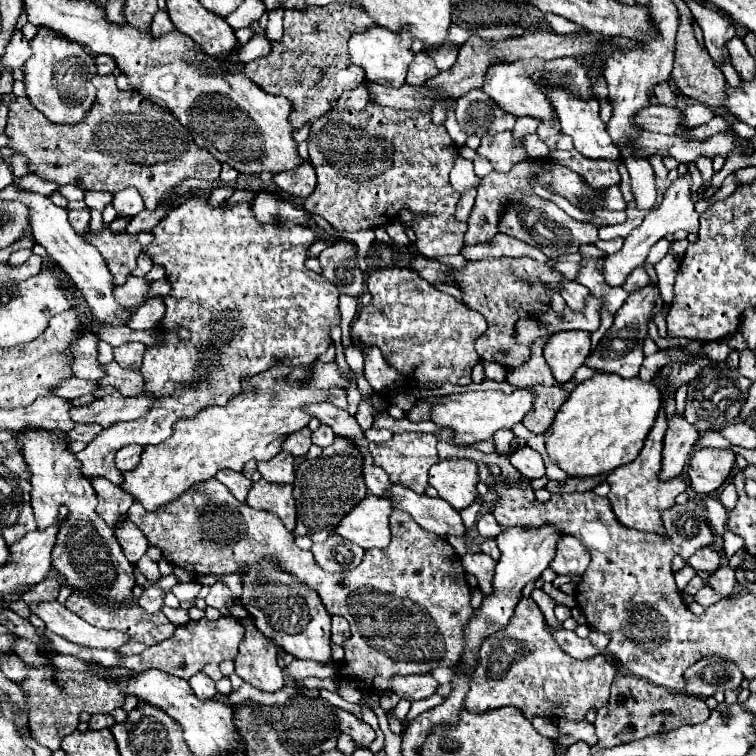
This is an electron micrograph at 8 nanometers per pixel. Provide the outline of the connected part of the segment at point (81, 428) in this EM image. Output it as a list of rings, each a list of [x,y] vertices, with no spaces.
[[[76,424],[76,426],[68,432],[68,440],[70,440],[70,442],[76,442],[76,440],[92,442],[100,430],[102,430],[100,426],[84,426],[84,424]]]

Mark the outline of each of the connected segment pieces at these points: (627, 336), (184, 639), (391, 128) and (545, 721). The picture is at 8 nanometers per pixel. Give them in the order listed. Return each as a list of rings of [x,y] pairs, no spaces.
[[[644,286],[636,292],[632,292],[628,296],[628,300],[624,302],[624,306],[616,312],[616,320],[610,326],[610,330],[606,330],[606,334],[602,336],[600,344],[590,352],[590,356],[586,358],[586,366],[596,370],[596,372],[612,372],[618,374],[622,378],[632,378],[638,376],[638,370],[642,366],[644,354],[642,354],[642,342],[644,336],[648,334],[646,322],[650,318],[650,310],[656,306],[656,296],[658,296],[658,288],[656,286]]]
[[[220,616],[218,620],[196,620],[190,622],[186,628],[176,628],[176,634],[156,646],[152,646],[152,650],[146,650],[142,654],[136,656],[116,656],[114,650],[94,650],[92,654],[88,654],[88,660],[100,662],[100,666],[112,668],[112,666],[122,666],[122,668],[130,668],[130,670],[164,670],[172,676],[178,676],[182,680],[190,680],[196,672],[200,672],[208,662],[222,662],[222,660],[234,660],[238,654],[238,644],[244,638],[244,626],[240,624],[240,620],[232,618],[232,616]]]
[[[368,104],[360,112],[338,112],[330,110],[310,124],[308,134],[310,164],[318,174],[316,190],[304,200],[304,208],[310,214],[326,218],[336,230],[368,230],[376,226],[388,226],[398,218],[398,210],[408,208],[416,214],[412,220],[412,230],[416,232],[414,248],[428,258],[438,258],[446,254],[460,254],[464,246],[466,222],[456,220],[456,202],[460,194],[450,186],[448,174],[458,158],[458,146],[448,136],[444,126],[434,126],[430,114],[402,112],[394,108],[384,108],[378,104]]]
[[[534,718],[532,724],[534,724],[534,728],[542,736],[548,736],[552,742],[556,742],[556,738],[558,738],[558,720],[552,720],[552,718]]]

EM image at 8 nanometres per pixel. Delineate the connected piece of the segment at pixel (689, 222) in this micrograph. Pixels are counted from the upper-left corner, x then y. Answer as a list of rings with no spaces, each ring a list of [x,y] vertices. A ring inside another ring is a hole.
[[[690,174],[678,178],[678,180],[666,190],[662,204],[660,204],[656,210],[650,210],[650,212],[646,214],[644,222],[628,234],[628,238],[624,240],[624,246],[622,246],[620,252],[606,256],[604,266],[602,266],[606,284],[608,284],[608,286],[622,286],[622,284],[626,282],[628,274],[630,274],[634,268],[638,268],[638,266],[644,264],[650,248],[652,248],[660,238],[668,238],[670,234],[676,234],[676,232],[680,232],[680,230],[684,230],[684,232],[698,232],[698,214],[696,214],[696,210],[694,210],[694,202],[690,200]]]

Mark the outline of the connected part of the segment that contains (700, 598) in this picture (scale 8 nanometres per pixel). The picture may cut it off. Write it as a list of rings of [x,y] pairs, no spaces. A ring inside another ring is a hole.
[[[704,586],[704,588],[694,596],[694,600],[696,600],[700,606],[704,606],[704,608],[706,608],[706,606],[710,606],[710,604],[712,604],[712,602],[716,602],[716,600],[720,602],[720,600],[722,600],[722,596],[720,596],[720,594],[716,594],[712,588]]]

